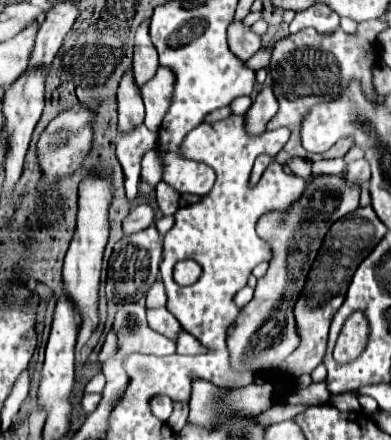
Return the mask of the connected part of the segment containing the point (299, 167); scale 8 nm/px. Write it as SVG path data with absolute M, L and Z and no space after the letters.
M292 158L292 160L288 160L288 168L296 174L296 176L300 176L300 178L310 178L312 176L312 162L310 160L306 160L306 158Z

